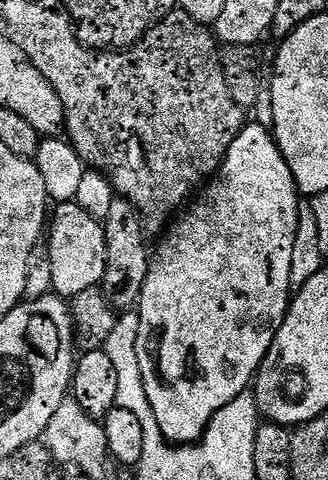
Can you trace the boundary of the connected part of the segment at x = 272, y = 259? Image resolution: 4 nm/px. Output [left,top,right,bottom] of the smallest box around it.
[137,123,299,445]

